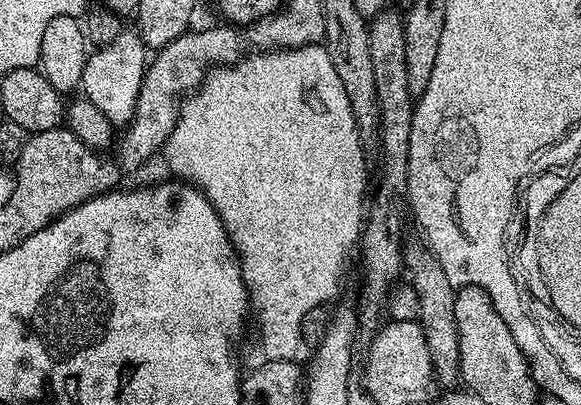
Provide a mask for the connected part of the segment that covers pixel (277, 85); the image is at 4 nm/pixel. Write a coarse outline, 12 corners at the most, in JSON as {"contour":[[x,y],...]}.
{"contour":[[322,43],[215,66],[163,144],[267,360],[339,292],[367,160]]}

